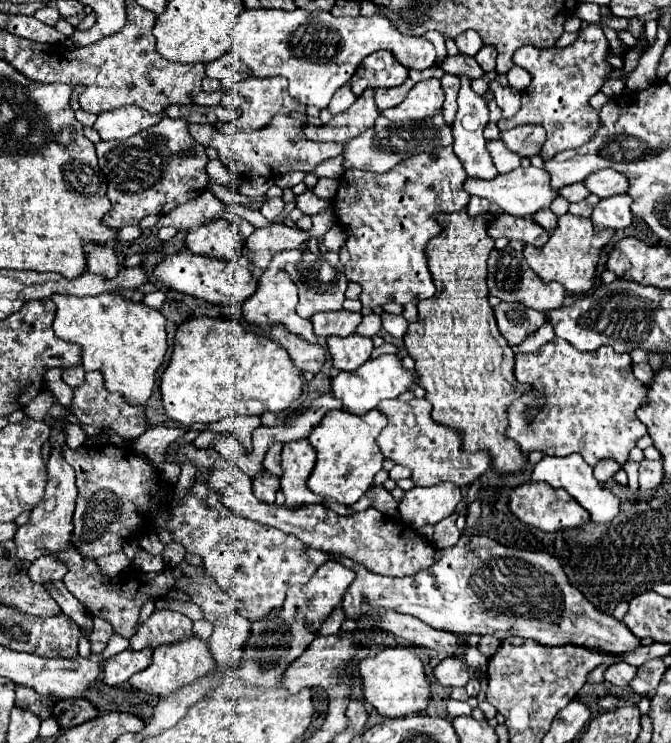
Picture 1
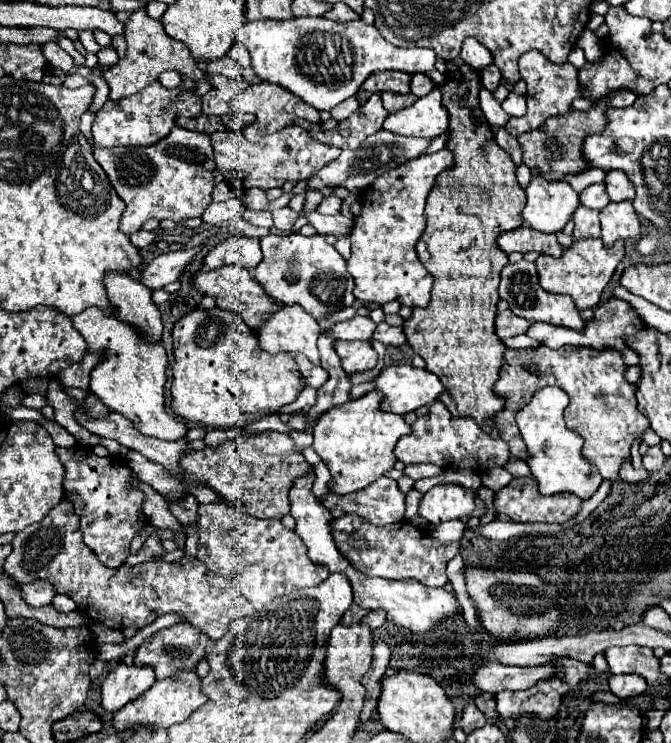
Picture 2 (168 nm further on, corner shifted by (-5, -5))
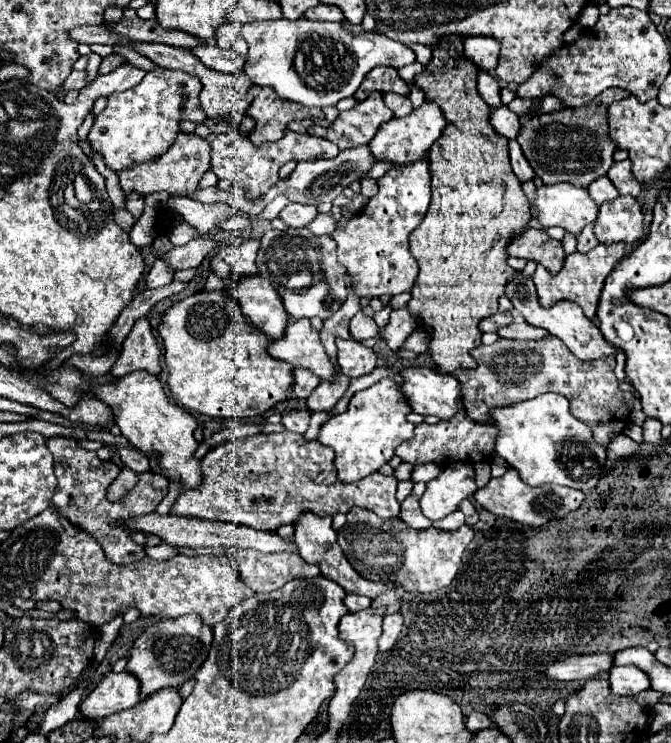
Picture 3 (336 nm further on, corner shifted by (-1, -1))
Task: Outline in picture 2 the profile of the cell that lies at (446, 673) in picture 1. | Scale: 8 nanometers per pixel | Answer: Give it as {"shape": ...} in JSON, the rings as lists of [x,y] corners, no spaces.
{"shape":[[[491,662],[487,666],[475,668],[473,682],[479,690],[489,694],[499,694],[503,690],[525,690],[535,686],[539,680],[547,680],[559,674],[559,666],[555,662],[547,662],[533,668],[507,666],[499,662]]]}

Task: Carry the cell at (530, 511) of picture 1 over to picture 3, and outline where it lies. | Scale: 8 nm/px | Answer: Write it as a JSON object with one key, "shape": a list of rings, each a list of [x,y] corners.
{"shape":[[[509,468],[501,478],[491,478],[485,488],[481,488],[473,494],[473,498],[475,498],[475,502],[479,502],[485,510],[493,512],[495,516],[511,518],[515,522],[523,522],[523,524],[531,524],[531,526],[543,526],[549,520],[563,518],[569,512],[577,510],[581,506],[581,502],[585,500],[585,494],[575,488],[557,486],[557,484],[531,488],[521,480],[521,476],[515,468]]]}

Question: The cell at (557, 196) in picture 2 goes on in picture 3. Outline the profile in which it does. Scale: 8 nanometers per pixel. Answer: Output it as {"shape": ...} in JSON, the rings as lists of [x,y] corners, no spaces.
{"shape":[[[569,182],[541,184],[533,200],[535,218],[543,228],[561,226],[571,234],[579,234],[597,218],[597,204],[589,198],[587,188]]]}

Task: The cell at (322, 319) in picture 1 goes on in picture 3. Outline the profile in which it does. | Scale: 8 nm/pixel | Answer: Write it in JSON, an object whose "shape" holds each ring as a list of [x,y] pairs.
{"shape":[[[357,312],[353,318],[351,318],[351,324],[349,324],[349,332],[351,332],[351,338],[353,340],[367,340],[367,338],[377,338],[379,334],[379,326],[375,324],[373,318],[365,316],[363,312]]]}

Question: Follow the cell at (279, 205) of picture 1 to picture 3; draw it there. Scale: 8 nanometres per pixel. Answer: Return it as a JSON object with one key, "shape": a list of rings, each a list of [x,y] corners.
{"shape":[[[291,202],[279,212],[279,218],[291,228],[303,228],[315,218],[315,214],[317,214],[315,206],[305,206],[305,204],[293,204]]]}

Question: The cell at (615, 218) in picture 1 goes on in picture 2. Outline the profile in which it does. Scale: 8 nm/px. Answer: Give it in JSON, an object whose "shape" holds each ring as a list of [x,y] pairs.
{"shape":[[[611,202],[601,210],[601,240],[605,246],[613,246],[617,240],[635,238],[641,234],[639,216],[633,210],[633,202]]]}

